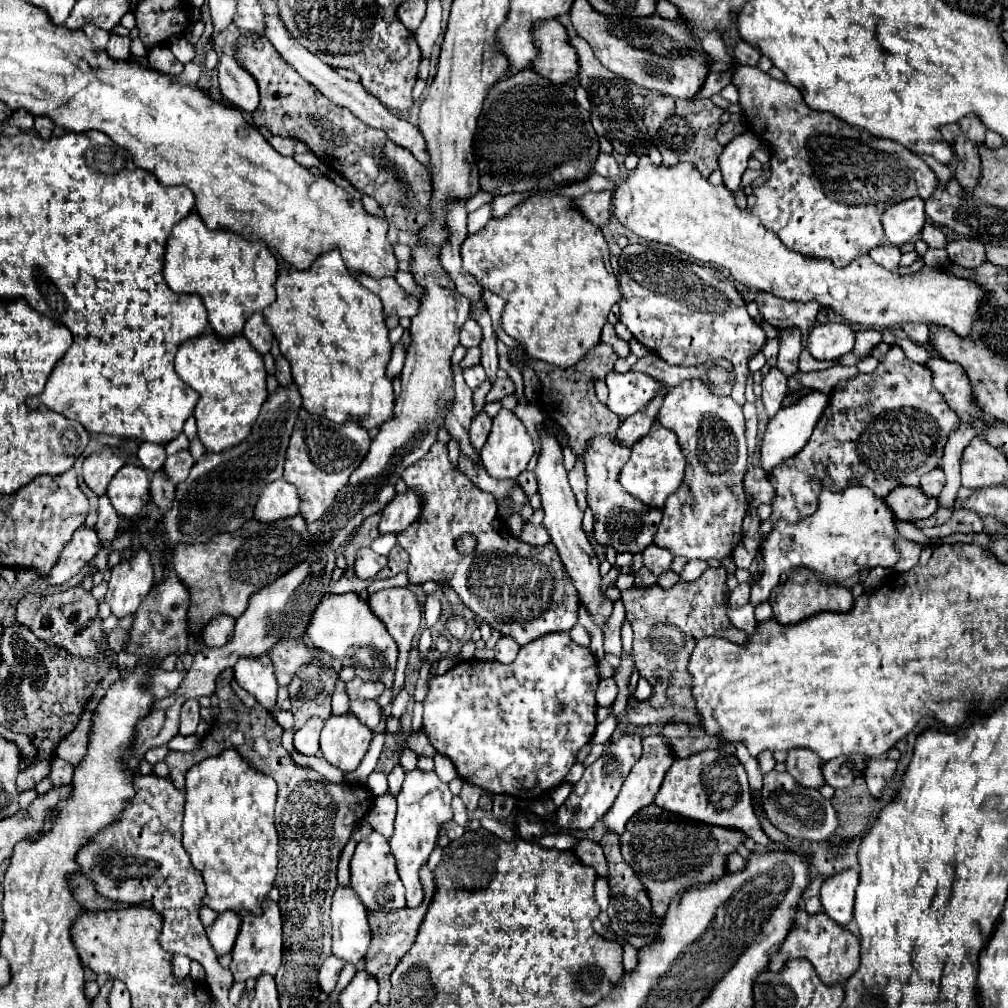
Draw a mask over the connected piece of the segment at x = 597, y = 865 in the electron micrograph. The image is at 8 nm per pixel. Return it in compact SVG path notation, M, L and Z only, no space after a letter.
M582 839L580 843L576 843L572 847L574 855L580 857L582 863L588 863L592 865L600 875L608 875L608 863L604 859L604 853L602 853L602 847L590 839Z

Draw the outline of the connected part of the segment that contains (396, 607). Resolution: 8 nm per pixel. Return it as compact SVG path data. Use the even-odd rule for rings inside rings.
M406 587L400 589L382 589L368 597L368 605L372 607L372 613L386 625L388 633L398 643L400 655L398 655L398 667L396 677L392 685L392 697L396 697L404 689L404 671L408 663L408 653L412 639L420 627L422 611L414 597L414 593Z

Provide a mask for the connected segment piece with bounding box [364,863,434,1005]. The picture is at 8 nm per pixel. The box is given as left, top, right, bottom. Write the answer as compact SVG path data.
M424 863L424 867L420 867L420 883L424 887L424 901L420 903L420 907L416 909L400 909L400 911L390 911L390 913L372 913L368 911L368 923L370 923L370 931L372 931L372 943L370 949L366 953L366 971L370 975L376 977L378 985L380 985L380 993L378 993L378 1001L382 1005L388 1005L388 991L390 991L390 973L396 969L396 965L400 963L400 959L408 953L408 949L412 947L418 927L426 915L428 903L434 895L434 875L428 867L428 863Z

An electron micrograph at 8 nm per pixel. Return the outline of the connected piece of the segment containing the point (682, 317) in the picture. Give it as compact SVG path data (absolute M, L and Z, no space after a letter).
M628 245L626 249L622 249L618 263L620 263L618 283L622 291L622 299L618 303L620 323L624 323L642 345L646 345L668 365L700 365L708 359L730 361L736 371L732 399L738 405L744 405L746 403L744 387L750 372L748 361L752 355L756 355L762 349L762 345L766 343L766 335L762 327L748 315L746 305L740 293L734 289L734 285L728 279L724 279L724 275L718 269L710 265L698 265L698 263L674 259L670 255L656 253L648 245Z

